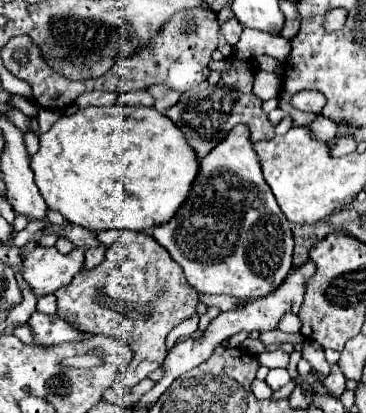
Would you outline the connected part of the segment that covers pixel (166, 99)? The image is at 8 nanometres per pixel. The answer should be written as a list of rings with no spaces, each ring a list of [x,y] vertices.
[[[164,84],[150,86],[150,88],[148,88],[148,92],[154,96],[154,100],[156,100],[154,108],[156,108],[158,112],[166,112],[170,106],[174,106],[174,104],[180,100],[180,92],[170,90],[170,88],[168,88],[168,86],[164,86]]]

